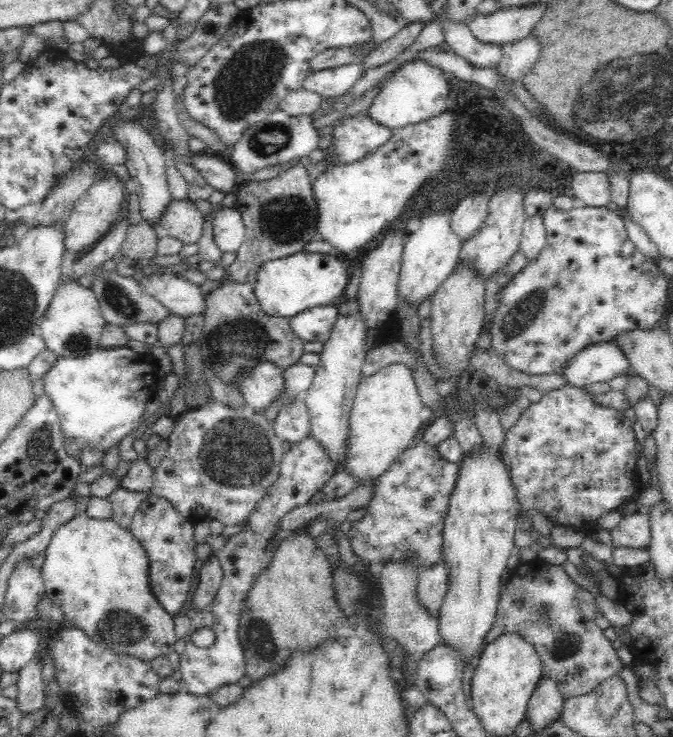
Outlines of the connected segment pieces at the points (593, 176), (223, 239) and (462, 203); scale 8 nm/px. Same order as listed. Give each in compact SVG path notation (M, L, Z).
M577 172L571 178L572 194L581 204L601 207L611 201L610 183L604 172Z
M229 201L213 214L214 242L222 252L236 252L245 237L241 212Z
M482 191L463 195L451 211L452 230L464 242L468 240L484 222L488 214L489 196Z

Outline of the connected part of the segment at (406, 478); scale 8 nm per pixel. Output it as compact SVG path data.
M415 441L401 452L388 470L372 482L372 498L365 504L365 514L346 533L358 558L366 563L414 555L426 568L443 556L445 512L452 487L456 484L459 463L440 456L435 446Z

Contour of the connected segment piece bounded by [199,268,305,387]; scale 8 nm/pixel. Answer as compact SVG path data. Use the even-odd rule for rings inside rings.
M225 268L219 285L216 285L205 296L206 310L204 312L204 323L202 336L199 339L199 347L202 358L208 361L207 364L212 366L224 382L236 385L236 376L244 366L250 364L250 360L269 360L270 363L276 364L277 368L282 370L299 363L300 356L304 353L303 345L305 341L295 336L295 332L290 328L288 318L281 316L270 316L262 310L258 299L255 297L253 285L248 282L232 281L230 271Z

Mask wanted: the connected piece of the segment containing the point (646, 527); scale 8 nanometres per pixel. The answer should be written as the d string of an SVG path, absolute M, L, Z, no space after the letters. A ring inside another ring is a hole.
M638 511L625 515L617 526L609 531L611 532L614 545L630 547L649 546L651 539L649 515Z

